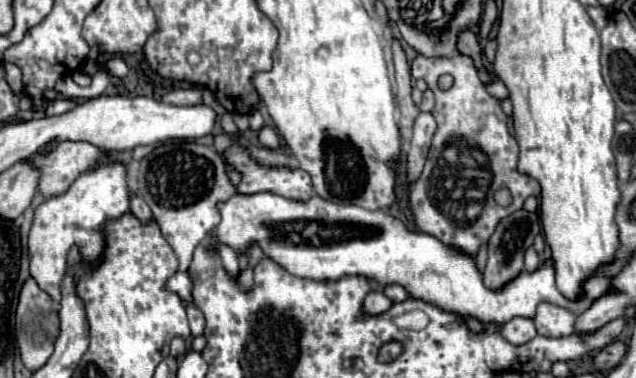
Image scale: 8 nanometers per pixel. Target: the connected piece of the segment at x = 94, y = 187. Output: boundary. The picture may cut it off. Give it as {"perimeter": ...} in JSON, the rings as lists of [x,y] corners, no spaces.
{"perimeter":[[[102,164],[96,170],[84,172],[68,192],[48,198],[36,208],[34,224],[30,230],[30,276],[36,284],[50,294],[54,302],[60,302],[60,282],[66,272],[66,254],[72,244],[78,244],[84,262],[98,264],[102,256],[102,230],[100,224],[108,218],[118,218],[130,210],[130,186],[126,180],[126,168],[122,164]]]}

